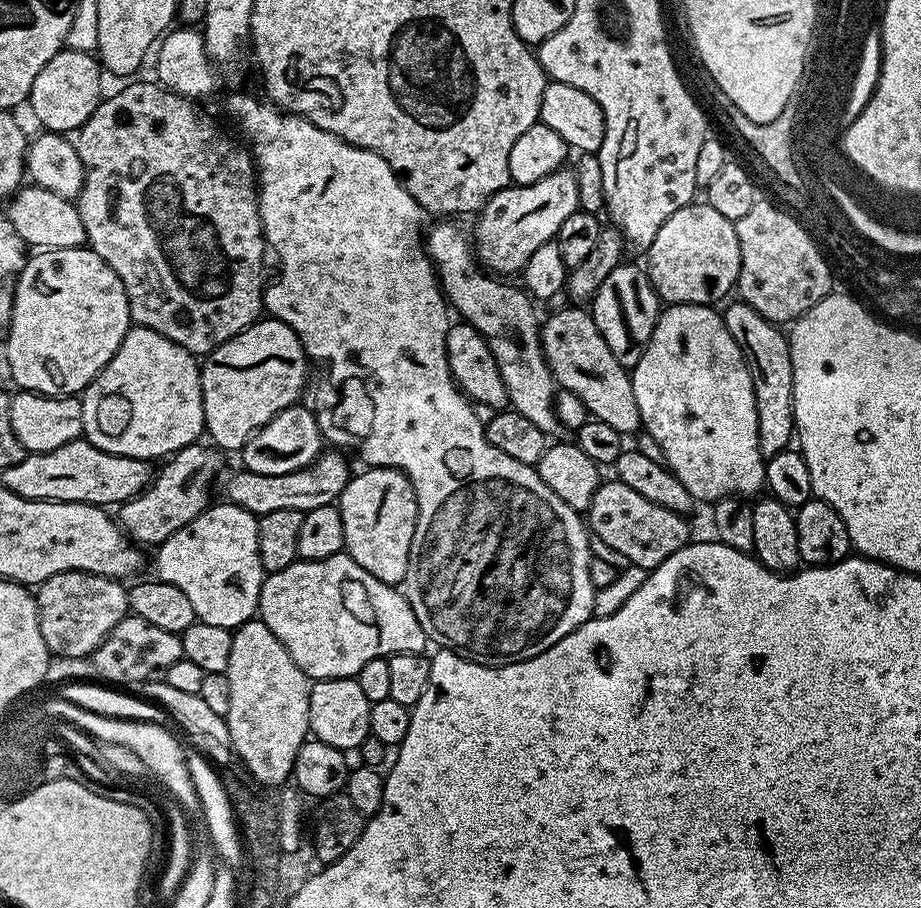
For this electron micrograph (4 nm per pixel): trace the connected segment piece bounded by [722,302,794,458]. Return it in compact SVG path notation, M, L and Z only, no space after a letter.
M735 302L728 309L723 309L726 330L738 342L744 352L752 373L754 398L758 410L758 446L764 457L778 454L789 447L794 440L794 421L792 418L792 387L794 374L792 373L792 359L790 358L789 337L784 336L777 325L771 324L758 310L743 302Z

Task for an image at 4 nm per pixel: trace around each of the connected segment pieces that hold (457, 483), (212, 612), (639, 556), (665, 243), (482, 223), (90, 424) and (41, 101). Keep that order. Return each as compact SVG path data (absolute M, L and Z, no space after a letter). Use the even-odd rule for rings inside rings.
M271 107L268 108L258 109L252 120L244 124L245 130L252 135L250 151L258 173L260 221L264 227L264 242L271 251L272 248L276 251L276 256L280 259L280 280L274 281L273 284L271 281L265 287L263 311L271 319L280 320L290 326L290 330L296 332L301 346L304 347L304 355L309 361L316 363L317 360L324 367L324 377L316 388L316 404L314 403L321 437L327 443L329 440L332 443L329 445L337 449L347 450L349 453L357 452L365 460L365 465L399 468L408 475L408 481L414 486L416 525L402 585L404 597L414 610L425 637L431 643L433 640L441 649L458 654L475 664L501 668L507 664L529 660L550 650L550 646L566 638L566 634L593 619L592 607L596 597L596 589L590 582L593 553L590 551L590 532L581 513L566 506L566 502L562 502L562 498L558 498L558 494L554 494L554 490L550 490L550 486L542 482L533 465L518 462L518 458L510 458L510 454L502 454L498 446L488 441L486 425L478 420L473 401L457 388L455 380L452 379L448 356L444 353L444 342L450 327L450 308L438 287L434 266L422 247L421 206L408 193L393 168L378 154L348 144L342 138L314 126L306 118L291 114L280 114L280 117L276 117L277 113Z
M227 502L213 503L194 522L182 526L166 542L155 549L155 579L170 582L170 586L178 586L186 598L190 598L190 606L194 606L197 621L210 626L222 626L235 630L257 615L260 606L260 591L266 575L262 566L262 558L258 554L259 519L254 513L246 511L242 506Z
M609 480L609 484L608 481L601 483L594 494L586 513L586 524L596 540L606 542L611 549L623 553L630 564L654 569L693 539L687 515L666 510L666 506L658 506L656 502L650 502L650 498L642 498L638 490L630 490L630 486L621 480Z
M693 202L670 214L646 250L646 256L648 279L652 281L656 295L669 305L715 305L715 300L735 289L740 273L740 247L735 223L722 218L722 214L706 202Z
M561 166L533 184L517 184L498 190L475 217L474 252L479 263L492 274L519 273L526 262L530 262L530 254L534 254L538 246L555 240L558 230L562 230L562 222L579 207L578 178L568 166Z
M129 328L114 358L106 362L103 370L88 383L82 393L83 435L88 443L103 452L149 462L171 457L184 448L193 447L197 443L196 439L203 437L206 432L200 369L197 357L170 338L149 328Z
M67 46L61 48L42 70L38 70L38 78L34 78L34 86L26 101L41 124L39 127L61 134L72 134L81 128L101 102L100 76L102 65L93 53L79 52Z

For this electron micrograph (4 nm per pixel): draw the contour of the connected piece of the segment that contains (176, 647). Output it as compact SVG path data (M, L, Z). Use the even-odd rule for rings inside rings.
M129 614L122 618L122 622L118 622L118 626L92 653L90 663L96 667L97 674L101 676L97 677L101 681L116 686L139 686L146 680L167 677L168 668L181 660L183 655L184 647L177 633L158 630L158 626L150 626L150 622Z

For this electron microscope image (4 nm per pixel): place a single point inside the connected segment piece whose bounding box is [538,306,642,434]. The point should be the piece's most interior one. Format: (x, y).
(570, 342)

